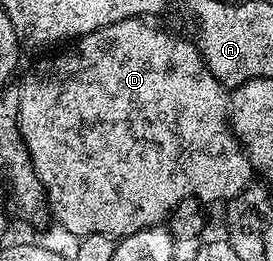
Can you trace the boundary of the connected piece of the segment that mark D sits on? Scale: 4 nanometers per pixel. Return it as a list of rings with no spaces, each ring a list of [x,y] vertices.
[[[129,18],[116,24],[108,24],[96,32],[88,32],[73,44],[57,52],[47,53],[50,54],[47,58],[40,59],[34,70],[23,76],[22,87],[17,87],[16,90],[18,127],[22,132],[26,151],[30,153],[36,176],[42,185],[49,213],[54,213],[53,221],[57,225],[68,228],[68,232],[72,232],[78,239],[93,234],[103,234],[115,240],[126,238],[129,234],[140,232],[142,229],[165,223],[170,211],[185,198],[196,198],[203,204],[225,203],[251,185],[253,178],[250,177],[255,177],[256,174],[245,150],[230,128],[227,91],[204,64],[197,45],[193,41],[185,42],[184,39],[177,38],[166,30],[157,30],[148,23],[149,21],[140,18]]]

